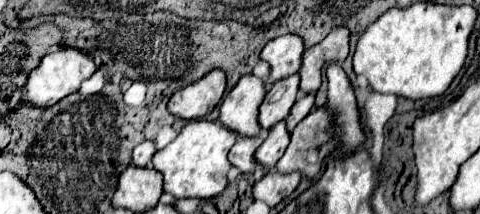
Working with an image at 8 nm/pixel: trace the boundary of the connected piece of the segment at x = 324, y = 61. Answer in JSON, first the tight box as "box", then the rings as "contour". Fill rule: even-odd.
{"box":[299,28,349,94],"contour":[[[335,28],[325,40],[311,46],[303,54],[303,66],[299,70],[301,94],[315,94],[323,80],[323,70],[333,64],[345,60],[349,54],[349,30],[347,28]]]}

